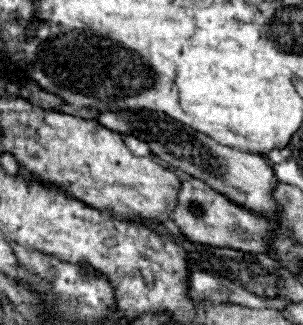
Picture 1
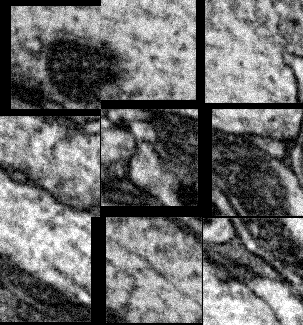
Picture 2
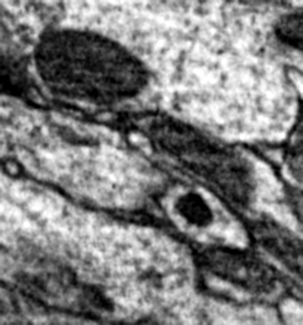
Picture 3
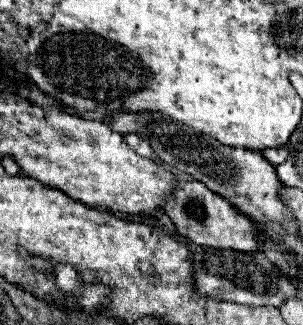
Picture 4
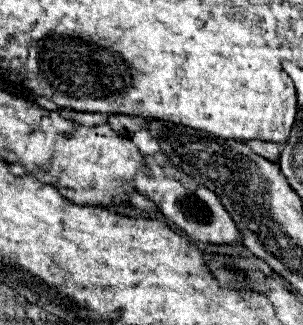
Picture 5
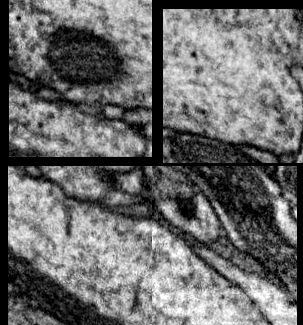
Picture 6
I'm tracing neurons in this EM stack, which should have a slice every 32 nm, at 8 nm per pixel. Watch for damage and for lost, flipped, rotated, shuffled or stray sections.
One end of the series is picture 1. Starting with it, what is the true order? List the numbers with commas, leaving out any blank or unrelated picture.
1, 4, 3, 5, 2, 6

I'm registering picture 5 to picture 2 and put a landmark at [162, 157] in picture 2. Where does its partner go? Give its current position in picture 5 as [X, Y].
[167, 168]

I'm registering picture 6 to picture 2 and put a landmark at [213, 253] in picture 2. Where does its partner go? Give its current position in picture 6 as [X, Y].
[203, 252]

